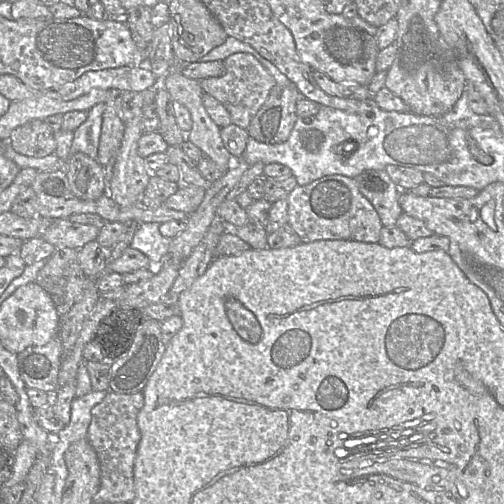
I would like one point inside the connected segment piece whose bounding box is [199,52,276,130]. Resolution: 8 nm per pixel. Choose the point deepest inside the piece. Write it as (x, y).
(242, 90)

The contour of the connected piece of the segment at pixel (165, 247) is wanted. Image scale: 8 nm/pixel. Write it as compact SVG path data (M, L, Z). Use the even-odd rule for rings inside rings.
M158 223L139 224L129 246L145 254L153 266L168 259L171 241L161 235L159 226Z

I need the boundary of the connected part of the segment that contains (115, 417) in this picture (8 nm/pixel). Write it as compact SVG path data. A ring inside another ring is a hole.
M142 391L131 394L108 392L91 409L91 421L86 438L95 450L100 466L100 485L92 497L96 503L131 503L135 497L133 468L136 450L141 439L137 425L137 414L143 407Z

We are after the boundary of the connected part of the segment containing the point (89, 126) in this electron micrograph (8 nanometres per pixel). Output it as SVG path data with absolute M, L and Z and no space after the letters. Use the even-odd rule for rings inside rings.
M98 103L88 111L88 117L73 133L70 156L82 152L94 160L98 158L105 103Z

